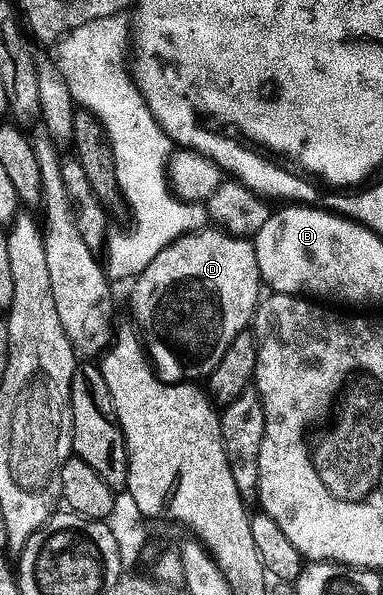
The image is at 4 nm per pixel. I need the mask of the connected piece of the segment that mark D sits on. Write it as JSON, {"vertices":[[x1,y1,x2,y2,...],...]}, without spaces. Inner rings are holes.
{"vertices":[[216,226,202,228,199,232,189,232,186,236,182,236,180,240,174,240,165,250,161,250,161,254,157,254,157,258,153,258,153,262,149,262,147,269,139,273,133,285,135,285,135,289,131,292,131,312,135,315,134,327,142,339,146,353,150,357,150,362,154,365,158,376,169,384,203,382,213,375,217,368,221,366,222,359,225,358,225,354,228,353,234,339,252,327,255,313,258,312,261,303,259,288,264,287,263,275,257,262,257,250,254,243,250,239,231,236,230,233]]}

